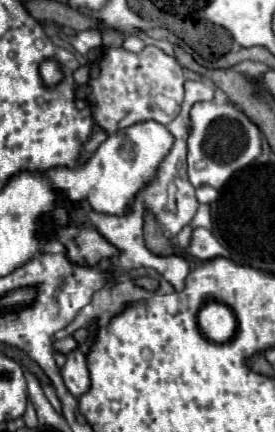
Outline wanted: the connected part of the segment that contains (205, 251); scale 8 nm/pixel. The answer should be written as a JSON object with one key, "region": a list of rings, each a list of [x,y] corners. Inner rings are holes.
{"region":[[[193,228],[191,242],[187,246],[187,254],[199,260],[211,260],[219,256],[227,256],[229,252],[219,244],[219,240],[205,228]]]}

